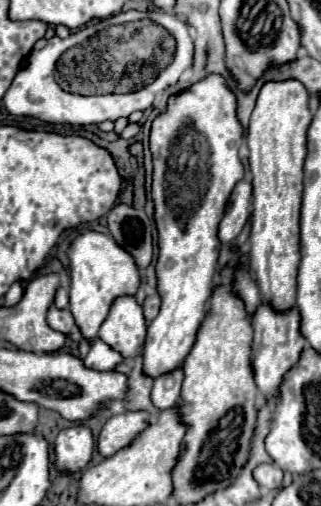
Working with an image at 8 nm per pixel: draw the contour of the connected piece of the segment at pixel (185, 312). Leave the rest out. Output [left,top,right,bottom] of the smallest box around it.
[143,75,243,377]

